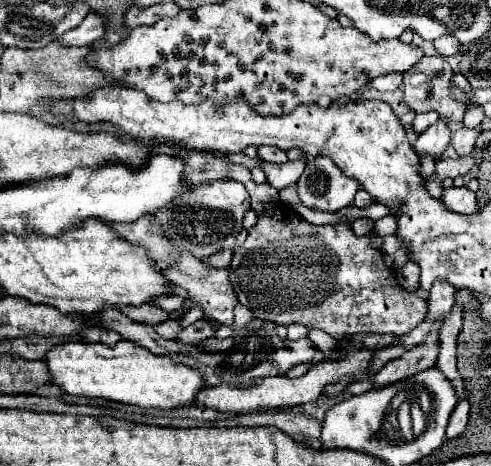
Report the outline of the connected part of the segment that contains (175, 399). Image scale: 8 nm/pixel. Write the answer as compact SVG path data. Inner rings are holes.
M120 339L114 347L102 343L68 341L48 351L46 363L52 373L52 383L70 395L104 397L148 409L174 409L192 405L198 389L206 387L206 381L196 369L172 363L168 357L154 355L126 339Z

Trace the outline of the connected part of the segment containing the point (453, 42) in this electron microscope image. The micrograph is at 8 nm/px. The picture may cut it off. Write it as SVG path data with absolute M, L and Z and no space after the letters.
M448 35L436 39L436 41L434 41L434 47L436 47L436 51L438 51L442 57L450 57L450 55L462 53L460 41L458 41L456 37L448 37Z

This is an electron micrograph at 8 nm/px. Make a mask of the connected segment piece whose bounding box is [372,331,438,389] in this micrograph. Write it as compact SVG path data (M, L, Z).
M438 331L434 335L428 335L418 347L412 347L402 357L388 361L372 379L372 389L394 385L406 377L412 377L424 369L430 369L436 365L438 357Z

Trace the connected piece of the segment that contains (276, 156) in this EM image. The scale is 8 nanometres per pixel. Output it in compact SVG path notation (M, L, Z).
M262 145L258 149L258 155L260 155L260 159L264 159L268 163L286 163L288 161L286 151L280 151L278 147L270 147L270 145Z

